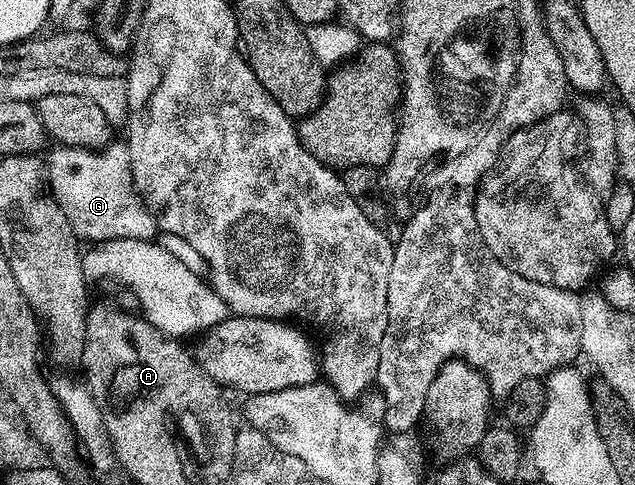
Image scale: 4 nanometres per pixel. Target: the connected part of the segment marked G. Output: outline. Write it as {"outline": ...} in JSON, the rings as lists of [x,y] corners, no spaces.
{"outline":[[[113,144],[103,153],[87,147],[56,145],[48,155],[48,163],[46,159],[46,183],[81,240],[92,243],[105,243],[108,239],[148,241],[157,234],[156,218],[149,213],[132,183],[130,153],[123,144]]]}

